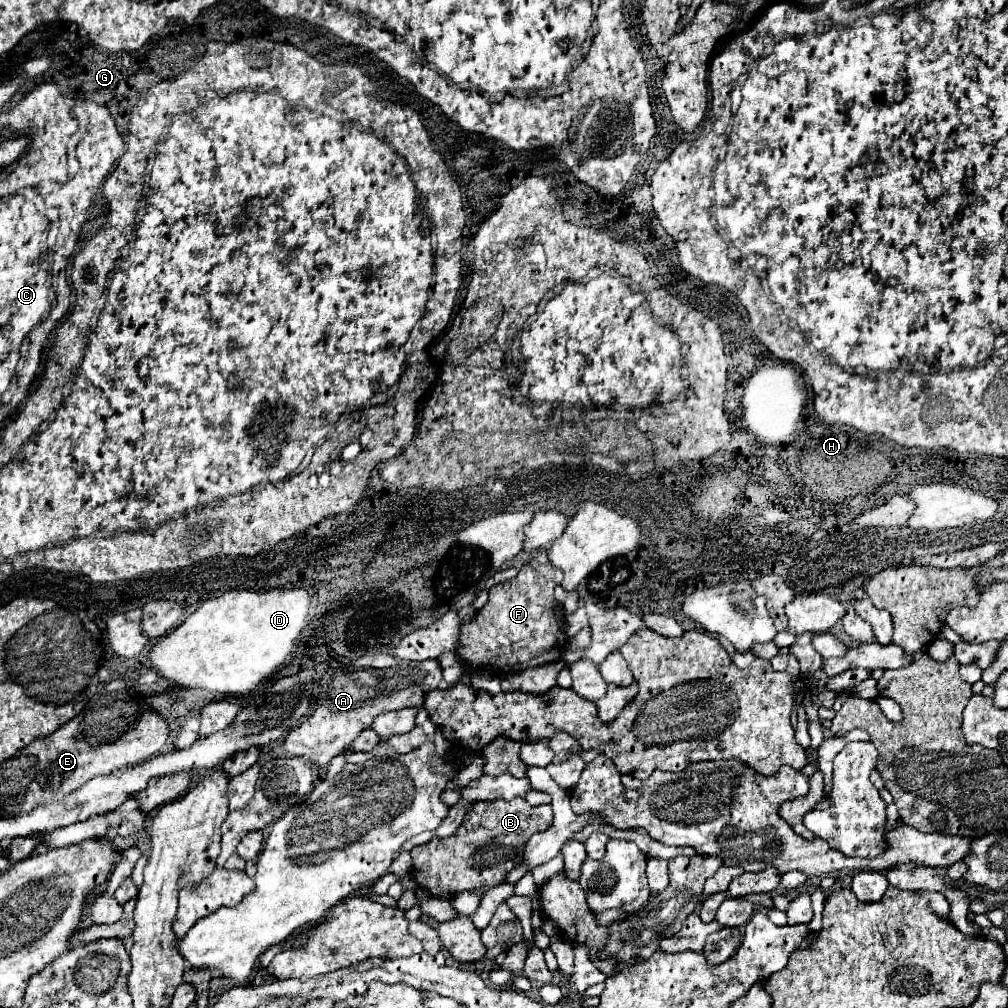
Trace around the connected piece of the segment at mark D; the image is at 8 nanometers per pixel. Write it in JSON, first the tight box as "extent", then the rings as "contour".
{"extent":[150,587,310,695],"contour":[[[304,587],[226,591],[204,603],[172,633],[160,637],[160,643],[150,651],[152,669],[160,671],[172,685],[180,685],[182,691],[186,687],[202,687],[218,693],[246,695],[294,651],[302,629],[308,625],[308,609],[310,591]]]}

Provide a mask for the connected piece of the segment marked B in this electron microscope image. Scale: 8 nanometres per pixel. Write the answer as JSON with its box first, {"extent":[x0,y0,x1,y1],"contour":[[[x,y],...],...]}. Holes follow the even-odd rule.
{"extent":[410,797,552,899],"contour":[[[516,797],[510,801],[498,799],[498,801],[478,801],[474,805],[474,809],[466,815],[466,821],[462,821],[460,829],[458,829],[458,841],[452,849],[448,849],[448,839],[432,839],[432,843],[424,843],[418,845],[410,851],[412,855],[412,875],[414,881],[424,887],[430,895],[434,897],[442,897],[442,899],[450,899],[450,895],[454,893],[462,893],[462,891],[488,891],[490,887],[496,887],[500,883],[506,881],[506,873],[512,871],[516,865],[522,863],[522,855],[524,855],[524,847],[530,839],[530,835],[546,831],[552,823],[552,807],[550,805],[530,805],[526,799]],[[470,839],[470,845],[480,847],[480,845],[488,845],[488,847],[498,847],[498,849],[468,849],[466,841]]]}

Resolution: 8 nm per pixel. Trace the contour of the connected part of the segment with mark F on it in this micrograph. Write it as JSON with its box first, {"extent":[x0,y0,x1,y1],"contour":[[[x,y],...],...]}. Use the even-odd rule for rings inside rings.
{"extent":[458,563,566,673],"contour":[[[528,563],[514,579],[494,585],[490,589],[488,603],[460,629],[458,657],[470,667],[502,667],[504,673],[518,673],[526,667],[560,659],[562,645],[566,645],[564,615],[562,609],[558,611],[558,601],[554,597],[554,589],[560,585],[560,581],[562,571],[550,563]],[[500,651],[512,653],[504,657],[498,655]]]}

